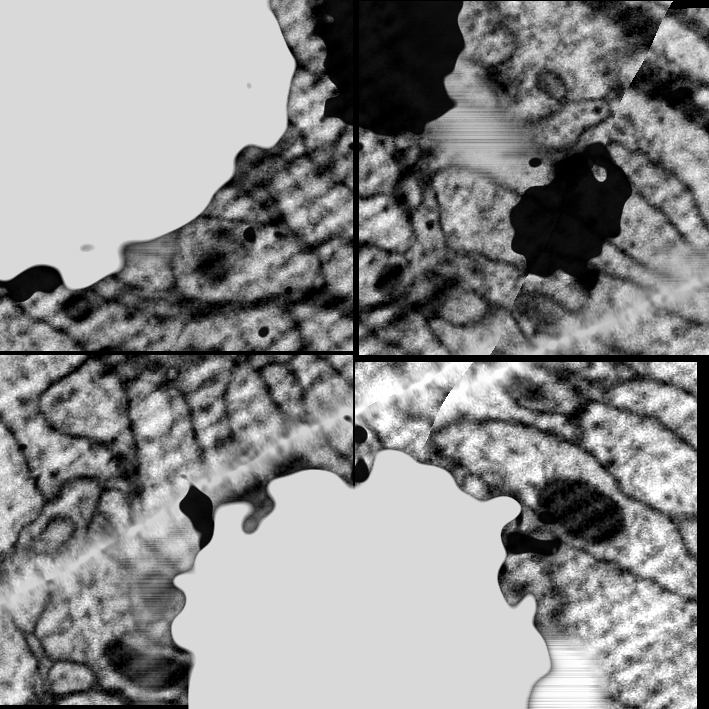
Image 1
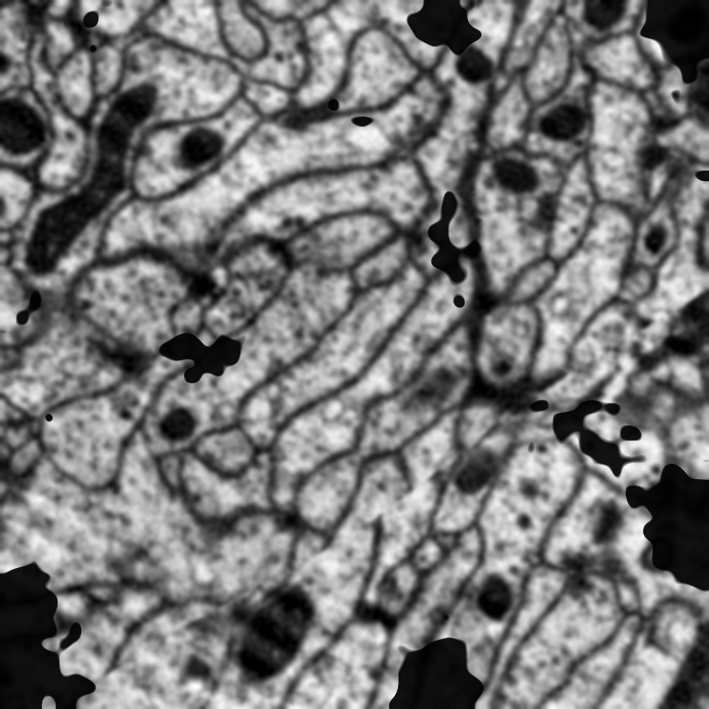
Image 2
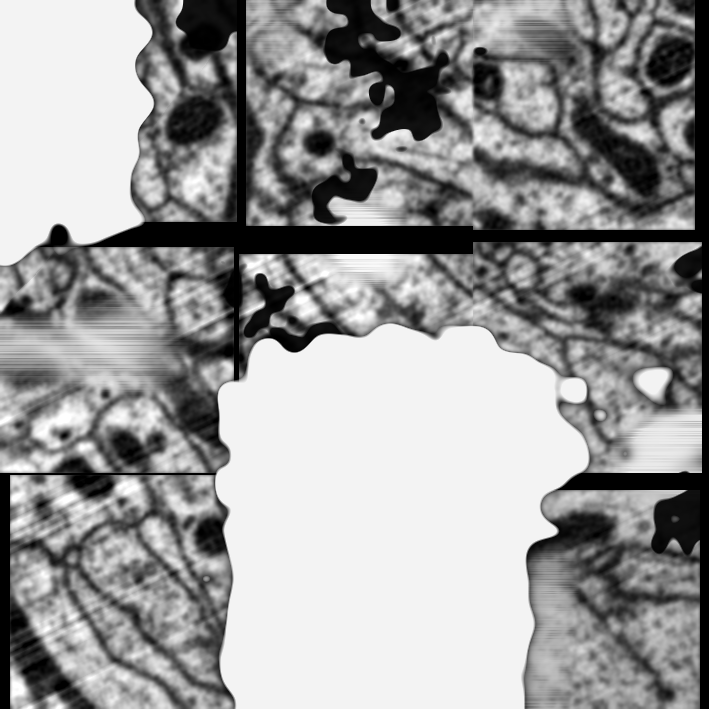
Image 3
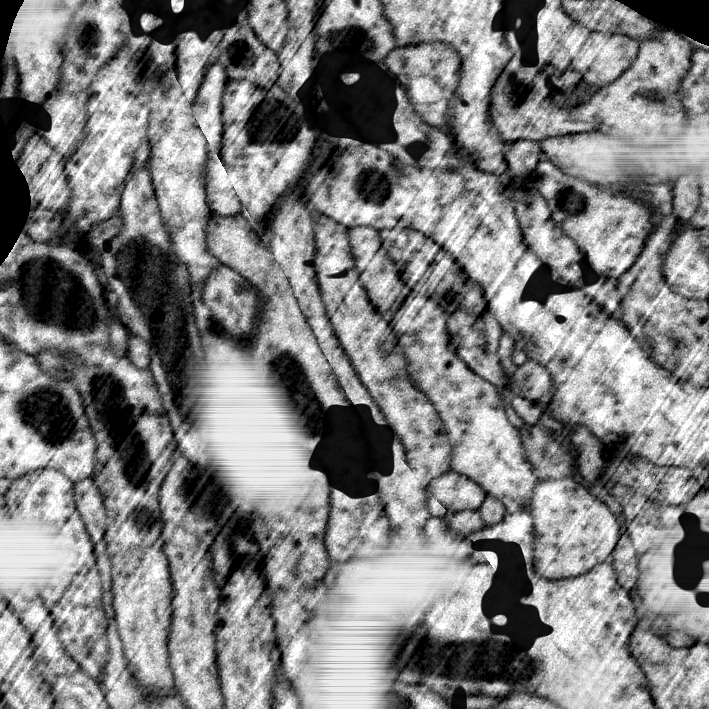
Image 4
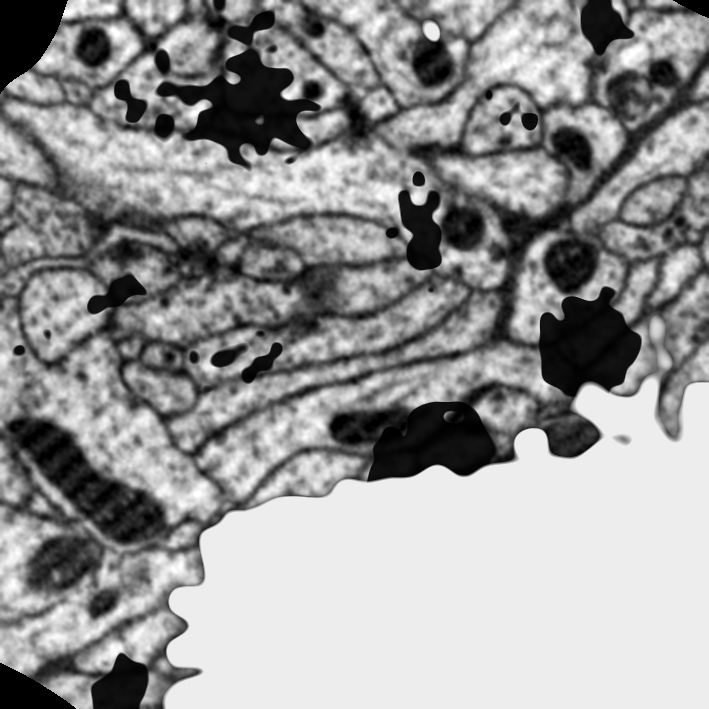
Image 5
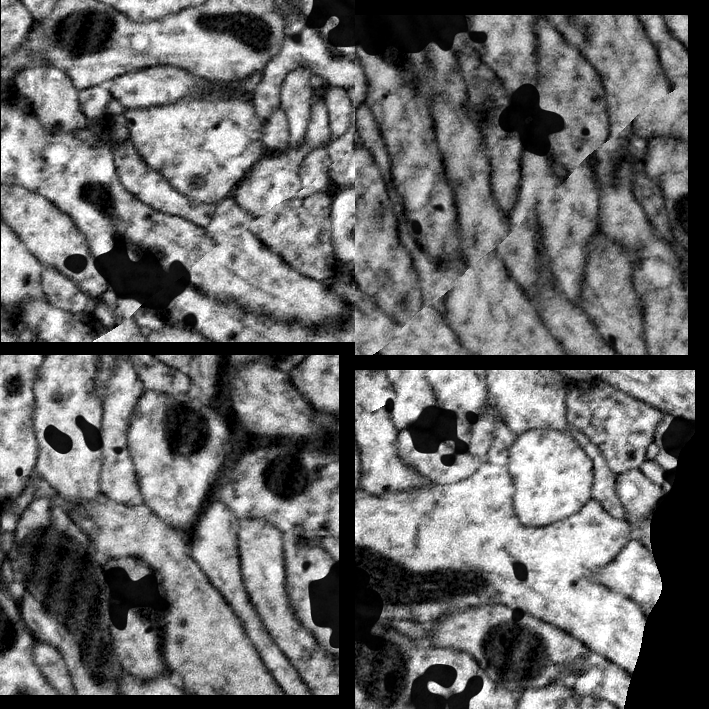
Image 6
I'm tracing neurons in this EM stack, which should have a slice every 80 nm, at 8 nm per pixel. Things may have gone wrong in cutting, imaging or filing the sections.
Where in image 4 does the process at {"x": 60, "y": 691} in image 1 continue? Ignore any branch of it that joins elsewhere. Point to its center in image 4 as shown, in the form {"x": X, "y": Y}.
{"x": 685, "y": 193}

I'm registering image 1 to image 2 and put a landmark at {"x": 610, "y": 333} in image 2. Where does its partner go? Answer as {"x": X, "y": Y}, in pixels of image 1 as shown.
{"x": 344, "y": 163}

